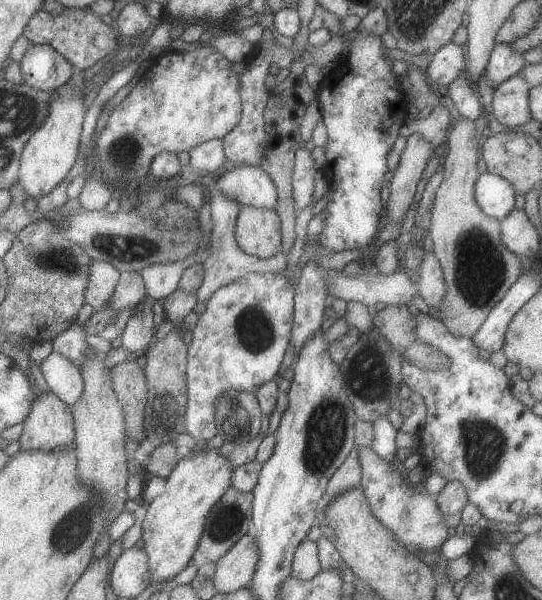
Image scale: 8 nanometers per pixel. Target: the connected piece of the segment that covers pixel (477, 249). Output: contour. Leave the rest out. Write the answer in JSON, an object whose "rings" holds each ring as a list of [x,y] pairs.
{"rings":[[[461,118],[447,138],[449,154],[443,166],[445,178],[437,190],[430,227],[434,255],[440,262],[447,286],[447,294],[438,306],[440,321],[451,334],[470,339],[522,275],[522,258],[507,250],[501,240],[502,220],[487,216],[475,200],[475,184],[481,176],[477,168],[476,134],[475,122]]]}

